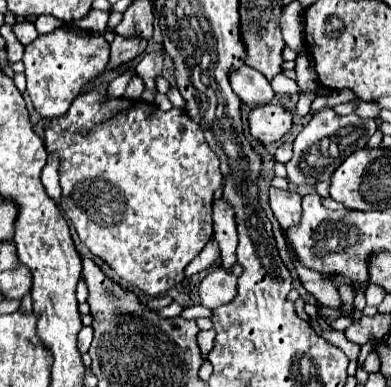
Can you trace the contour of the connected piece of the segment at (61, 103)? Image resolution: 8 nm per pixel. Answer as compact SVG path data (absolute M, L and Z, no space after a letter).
M55 29L53 33L39 35L25 47L23 63L27 77L27 93L35 111L43 117L65 115L73 99L81 93L87 79L105 69L109 61L109 45L103 37L81 37L73 31Z

